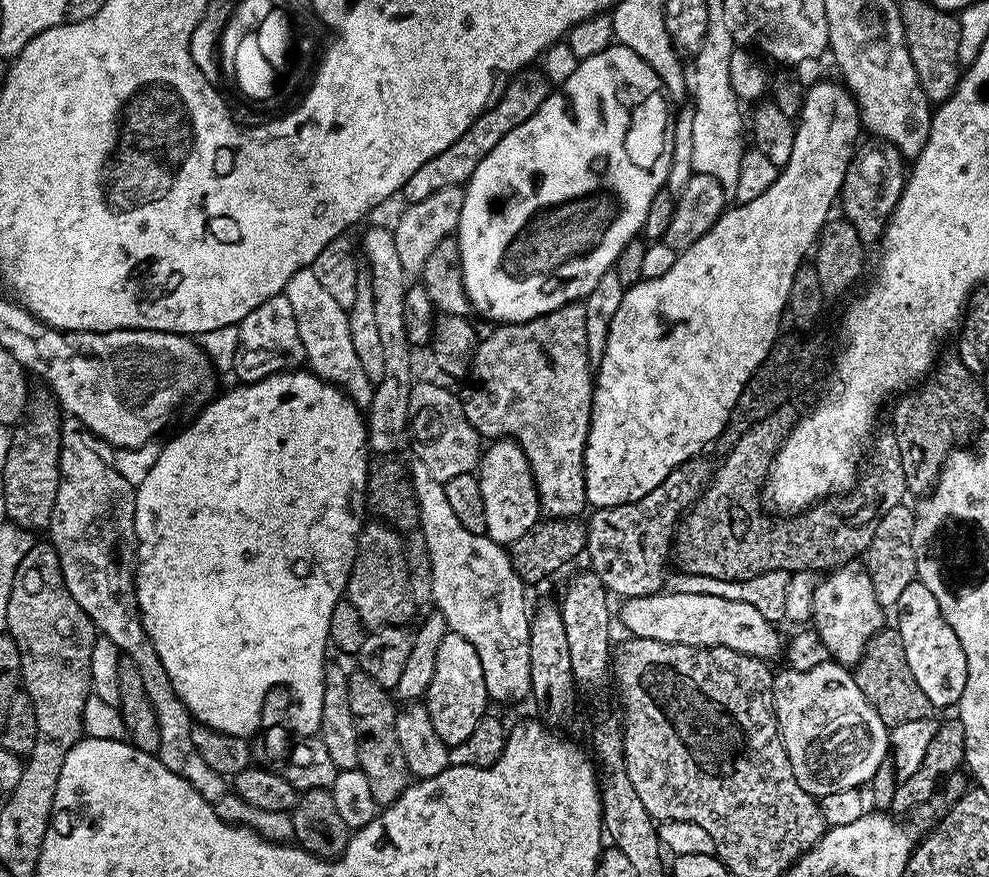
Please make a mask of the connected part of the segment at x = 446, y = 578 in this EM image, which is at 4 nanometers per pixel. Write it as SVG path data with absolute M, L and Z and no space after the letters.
M411 457L406 464L415 500L419 510L419 532L426 538L426 546L430 546L430 562L432 563L432 599L435 607L443 612L451 631L462 634L466 642L478 650L478 658L482 662L482 678L486 678L486 690L489 701L520 700L532 691L530 686L530 608L524 605L526 585L518 578L512 565L509 549L496 544L487 534L479 536L470 534L455 517L450 502L446 499L444 487L438 483L430 470L418 458Z

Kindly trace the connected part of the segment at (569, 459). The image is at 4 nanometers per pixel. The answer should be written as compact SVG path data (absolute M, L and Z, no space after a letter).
M583 303L567 304L550 314L542 314L538 318L527 320L521 324L500 324L493 328L496 329L485 340L483 337L477 343L476 354L472 359L472 370L470 373L472 385L465 392L462 392L462 403L466 418L470 422L470 426L474 426L485 441L491 442L493 440L509 439L515 440L520 445L521 450L526 454L526 462L530 462L530 470L534 474L534 482L540 495L540 510L545 517L554 520L570 520L583 517L585 515L584 508L587 509L589 507L589 502L586 498L584 455L586 454L586 446L588 445L590 422L592 421L592 390L594 387L594 364L588 357L586 310L584 309Z

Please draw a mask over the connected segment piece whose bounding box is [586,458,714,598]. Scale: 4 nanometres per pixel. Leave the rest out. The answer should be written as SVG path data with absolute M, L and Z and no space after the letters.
M693 458L682 466L674 468L670 475L664 478L654 490L643 493L640 499L627 502L618 502L609 508L597 508L587 517L588 546L586 557L590 563L591 571L598 574L598 578L607 586L613 597L627 598L632 596L652 595L659 593L666 584L668 564L670 568L670 549L674 533L682 513L694 503L700 493L708 486L712 479L714 468L708 465L704 458Z

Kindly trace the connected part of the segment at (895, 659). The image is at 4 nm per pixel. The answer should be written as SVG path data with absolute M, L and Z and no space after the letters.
M885 626L881 628L878 634L874 634L874 638L870 638L870 642L864 651L864 656L854 665L854 675L858 690L864 692L864 697L868 699L870 706L874 706L878 718L882 718L882 722L887 724L889 729L902 726L902 722L927 720L934 712L930 698L926 698L926 693L923 692L922 686L918 686L918 681L914 679L914 674L910 671L910 662L906 662L906 646L902 646L899 631L895 627L891 627Z

